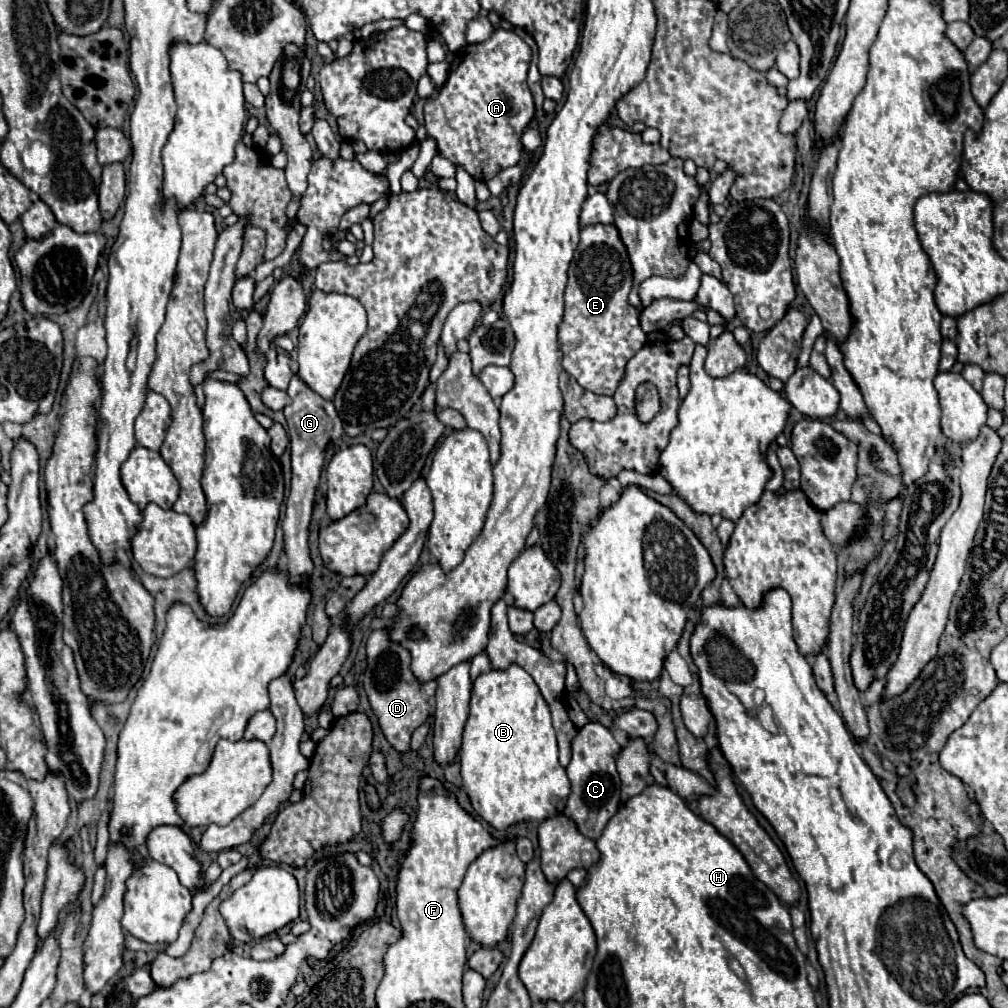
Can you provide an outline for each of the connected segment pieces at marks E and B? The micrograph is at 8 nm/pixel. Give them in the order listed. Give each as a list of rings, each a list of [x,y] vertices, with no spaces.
[[[591,224],[581,228],[581,240],[569,266],[559,342],[563,350],[563,370],[571,374],[581,388],[595,394],[613,396],[623,378],[627,360],[647,342],[647,334],[639,326],[639,310],[627,300],[631,284],[633,270],[619,230],[613,224]]]
[[[511,664],[505,670],[489,670],[475,678],[459,760],[463,790],[469,794],[475,812],[497,830],[505,830],[523,820],[541,822],[561,814],[571,792],[565,768],[559,764],[557,738],[551,724],[549,706],[531,674],[517,664]]]

